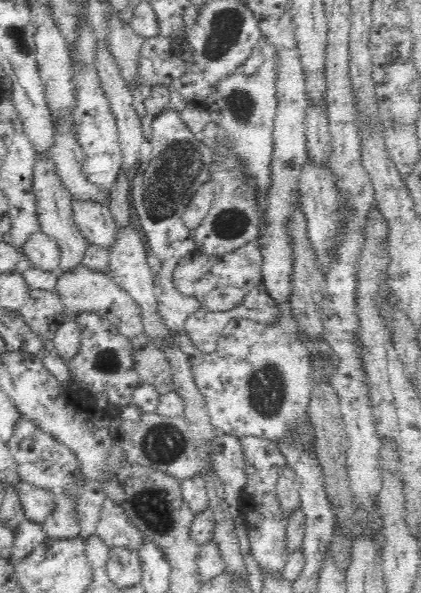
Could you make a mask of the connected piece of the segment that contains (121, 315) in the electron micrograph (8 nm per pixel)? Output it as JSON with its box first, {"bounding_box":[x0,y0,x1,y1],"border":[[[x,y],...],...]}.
{"bounding_box":[55,263,144,338],"border":[[[82,263],[76,265],[72,270],[63,270],[57,267],[55,272],[58,276],[55,286],[56,295],[64,305],[62,318],[76,321],[77,315],[86,311],[110,320],[113,325],[118,327],[119,333],[127,338],[144,334],[139,304],[124,289],[121,289],[108,274],[87,268]]]}

